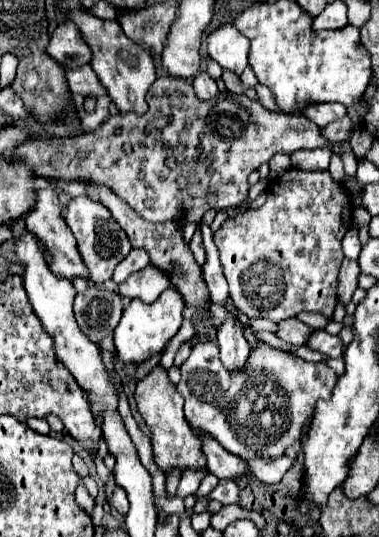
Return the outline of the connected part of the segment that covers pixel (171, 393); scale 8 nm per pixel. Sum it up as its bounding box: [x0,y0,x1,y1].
[134,365,206,475]

